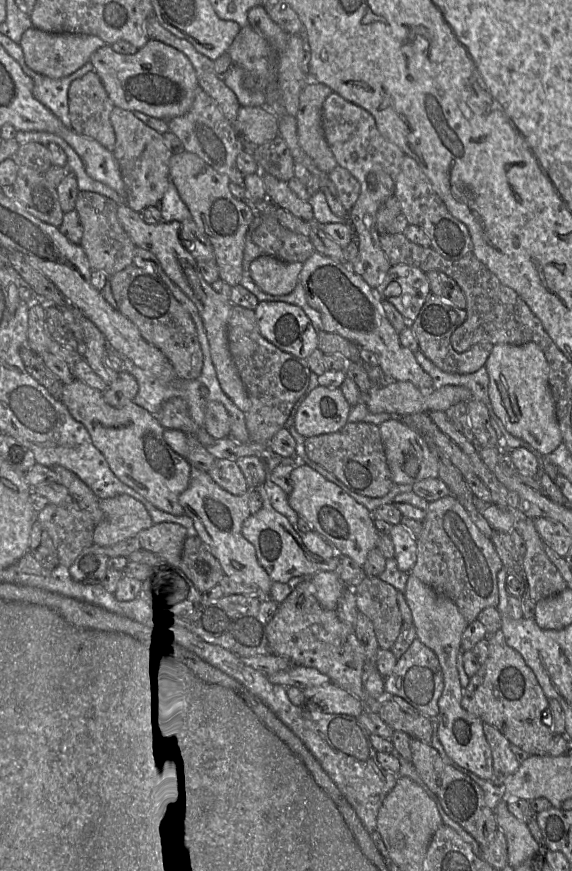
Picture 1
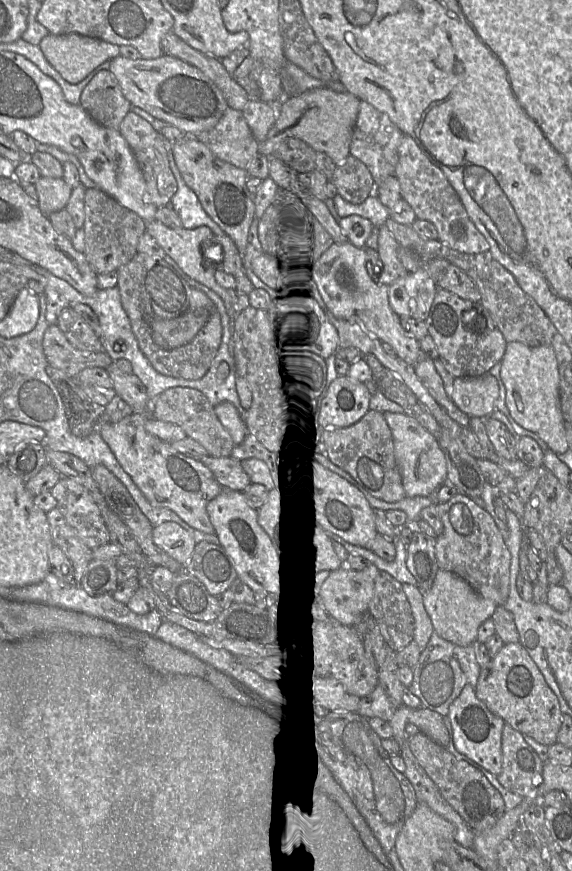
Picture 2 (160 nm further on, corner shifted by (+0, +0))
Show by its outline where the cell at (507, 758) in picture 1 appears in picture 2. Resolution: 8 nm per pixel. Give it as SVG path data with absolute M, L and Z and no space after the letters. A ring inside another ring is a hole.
M505 724L502 731L502 771L497 775L504 788L528 796L543 782L545 762L527 744L521 732Z

